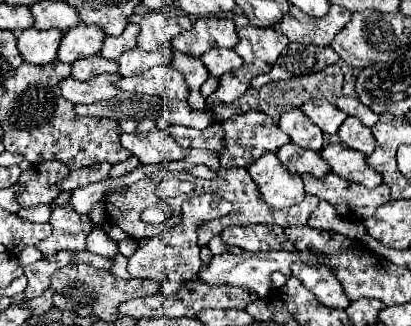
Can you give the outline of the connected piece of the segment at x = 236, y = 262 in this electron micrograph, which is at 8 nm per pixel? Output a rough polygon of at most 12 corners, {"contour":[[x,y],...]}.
{"contour":[[285,252],[213,256],[197,280],[245,286],[267,296],[271,272],[292,276],[291,262],[309,266],[323,258]]}

